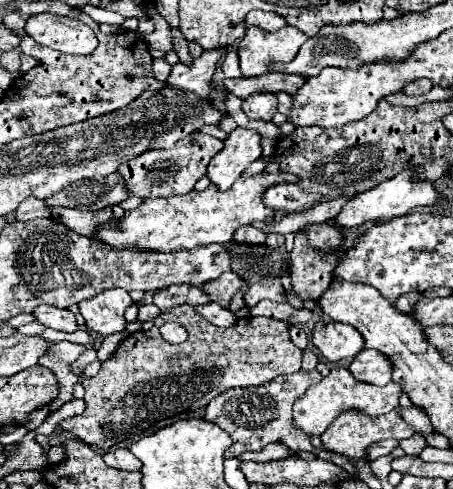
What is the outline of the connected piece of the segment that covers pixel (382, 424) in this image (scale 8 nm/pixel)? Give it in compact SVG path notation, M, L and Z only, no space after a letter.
M346 410L344 414L340 414L330 426L328 430L320 436L326 450L334 450L334 452L340 452L344 456L350 456L350 458L366 458L366 448L378 440L384 440L384 438L396 438L396 440L402 440L402 438L408 438L412 436L414 430L392 410L380 418L372 418L368 414L360 414L358 410Z

